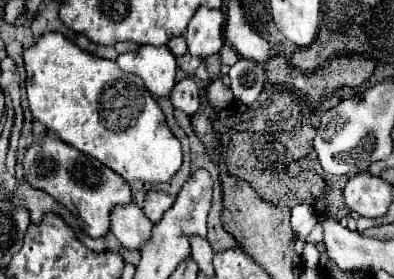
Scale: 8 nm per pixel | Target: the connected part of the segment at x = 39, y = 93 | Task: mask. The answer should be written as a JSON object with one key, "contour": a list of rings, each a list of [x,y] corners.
{"contour":[[[44,33],[38,41],[24,51],[26,67],[26,93],[32,115],[46,127],[52,129],[62,141],[80,149],[86,155],[96,157],[100,163],[116,171],[124,181],[150,181],[166,183],[182,165],[180,141],[172,135],[166,125],[164,113],[156,99],[142,85],[142,79],[122,73],[114,61],[94,57],[70,43],[62,33]]]}

